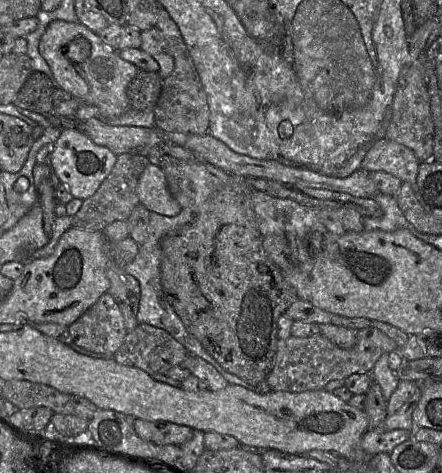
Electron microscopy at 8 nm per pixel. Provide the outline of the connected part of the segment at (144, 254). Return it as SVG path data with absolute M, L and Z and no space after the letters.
M182 208L176 216L165 216L155 212L150 212L150 222L148 226L148 236L146 241L139 246L136 257L124 266L125 271L135 277L140 283L140 302L137 313L137 322L149 324L166 330L178 342L180 342L189 355L202 358L211 364L230 384L242 386L245 389L256 391L256 387L249 385L241 378L224 370L215 359L204 349L199 340L188 332L181 318L175 312L172 305L167 301L161 284L161 241L170 233L177 232L180 228L190 223L195 216L191 210Z

